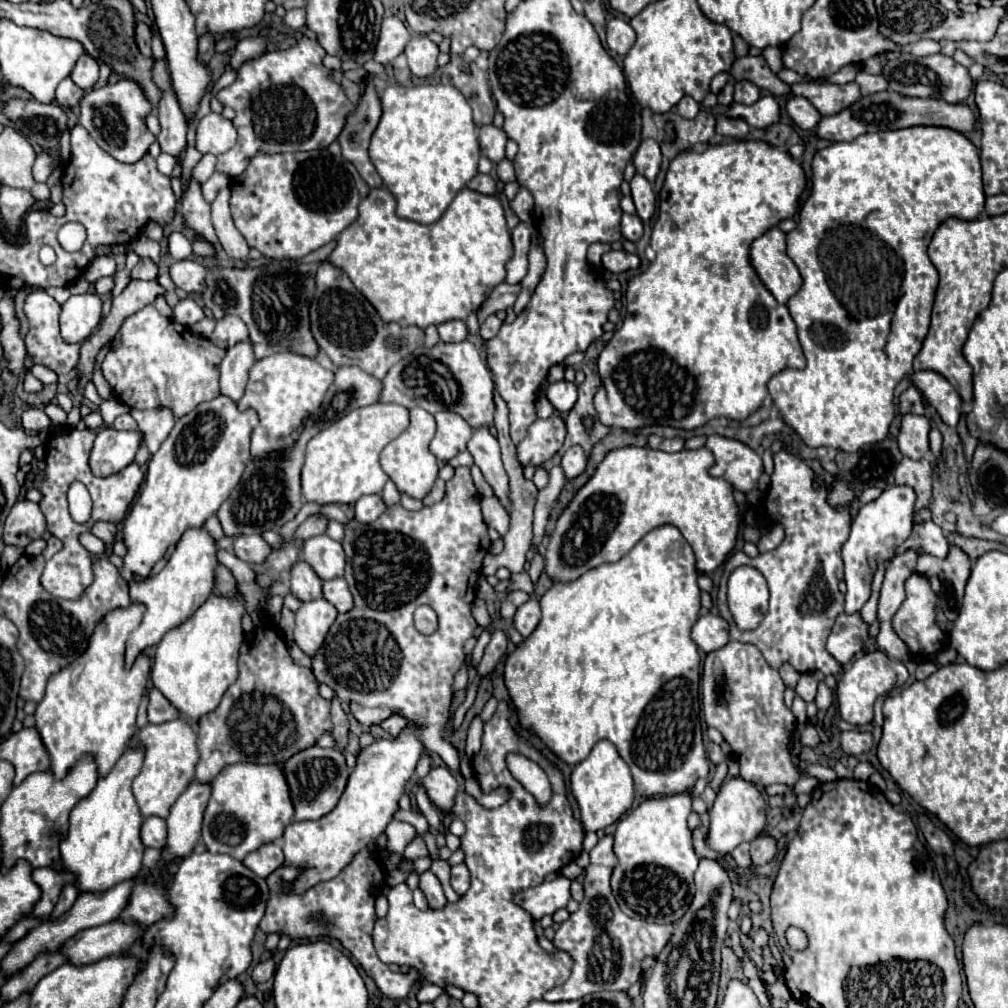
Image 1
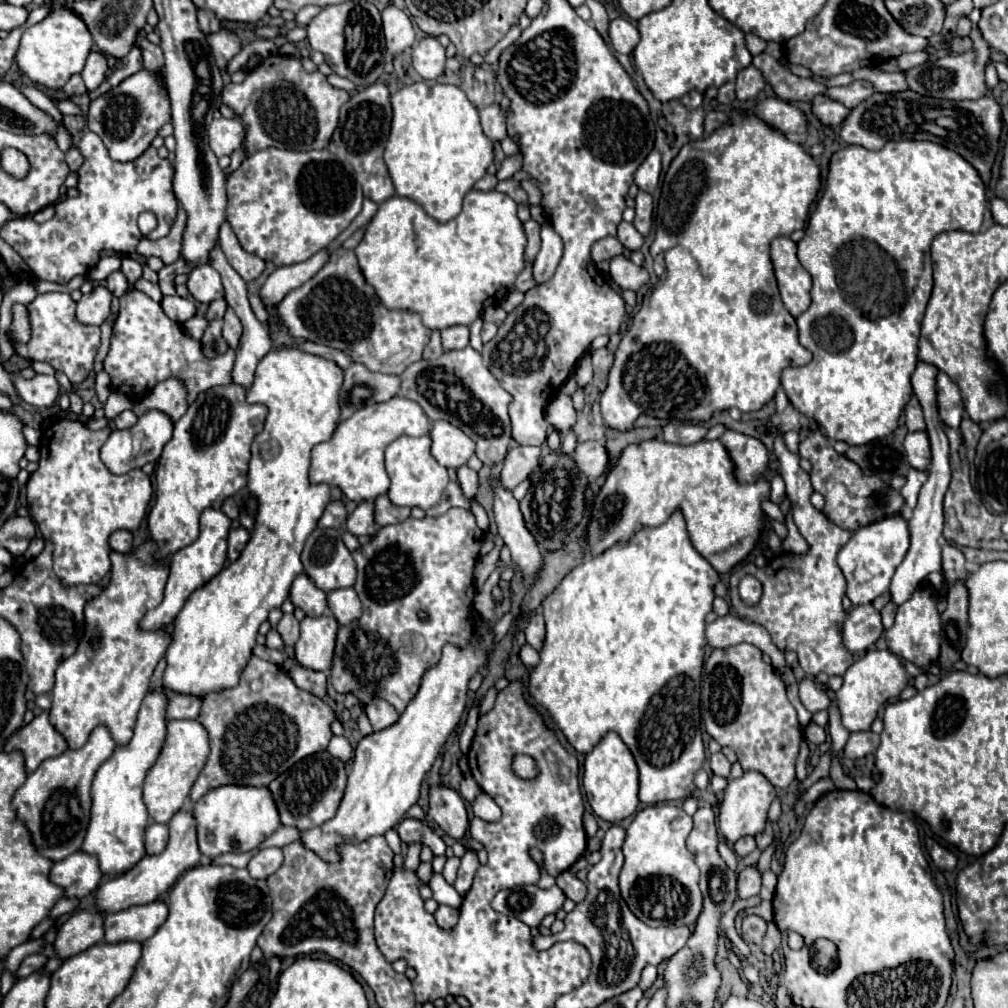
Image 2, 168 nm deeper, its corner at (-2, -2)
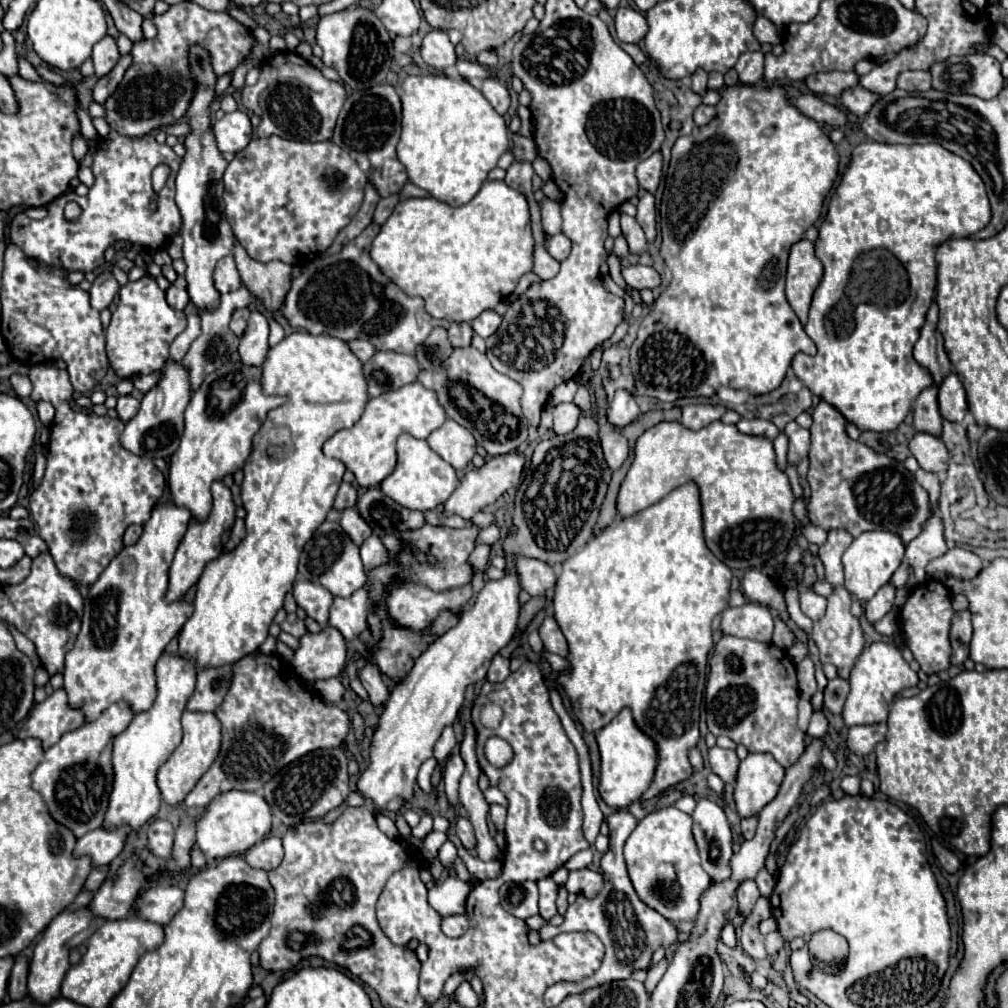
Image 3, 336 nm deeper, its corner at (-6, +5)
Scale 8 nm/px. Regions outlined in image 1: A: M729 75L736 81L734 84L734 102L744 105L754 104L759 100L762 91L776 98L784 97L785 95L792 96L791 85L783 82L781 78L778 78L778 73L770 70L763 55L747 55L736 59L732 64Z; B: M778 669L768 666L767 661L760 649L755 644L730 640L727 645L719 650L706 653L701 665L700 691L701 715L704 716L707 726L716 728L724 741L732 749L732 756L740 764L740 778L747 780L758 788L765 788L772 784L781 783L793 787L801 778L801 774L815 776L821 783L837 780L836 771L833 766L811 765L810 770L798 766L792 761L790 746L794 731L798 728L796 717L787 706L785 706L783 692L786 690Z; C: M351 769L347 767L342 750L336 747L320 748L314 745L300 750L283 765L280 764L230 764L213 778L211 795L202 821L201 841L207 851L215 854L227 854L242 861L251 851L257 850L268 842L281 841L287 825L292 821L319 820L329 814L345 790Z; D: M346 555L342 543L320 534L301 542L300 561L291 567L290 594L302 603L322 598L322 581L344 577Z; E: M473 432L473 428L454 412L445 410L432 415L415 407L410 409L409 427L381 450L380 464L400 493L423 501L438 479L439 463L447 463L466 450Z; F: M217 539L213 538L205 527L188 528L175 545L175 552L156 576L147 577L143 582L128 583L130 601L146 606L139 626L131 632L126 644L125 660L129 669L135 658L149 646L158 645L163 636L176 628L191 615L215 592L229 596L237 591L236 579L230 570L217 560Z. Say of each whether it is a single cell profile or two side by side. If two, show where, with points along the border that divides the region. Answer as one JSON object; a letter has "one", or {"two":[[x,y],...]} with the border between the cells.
{"A":{"two":[[736,81],[742,79],[750,80],[761,91]]},"B":"one","C":{"two":[[281,765],[281,771],[288,786],[290,802],[293,808],[292,820]]},"D":{"two":[[300,559],[311,569],[322,580]]},"E":{"two":[[434,415],[435,433],[428,447],[429,451],[439,462]]},"F":{"two":[[219,562],[214,570],[214,591]]}}

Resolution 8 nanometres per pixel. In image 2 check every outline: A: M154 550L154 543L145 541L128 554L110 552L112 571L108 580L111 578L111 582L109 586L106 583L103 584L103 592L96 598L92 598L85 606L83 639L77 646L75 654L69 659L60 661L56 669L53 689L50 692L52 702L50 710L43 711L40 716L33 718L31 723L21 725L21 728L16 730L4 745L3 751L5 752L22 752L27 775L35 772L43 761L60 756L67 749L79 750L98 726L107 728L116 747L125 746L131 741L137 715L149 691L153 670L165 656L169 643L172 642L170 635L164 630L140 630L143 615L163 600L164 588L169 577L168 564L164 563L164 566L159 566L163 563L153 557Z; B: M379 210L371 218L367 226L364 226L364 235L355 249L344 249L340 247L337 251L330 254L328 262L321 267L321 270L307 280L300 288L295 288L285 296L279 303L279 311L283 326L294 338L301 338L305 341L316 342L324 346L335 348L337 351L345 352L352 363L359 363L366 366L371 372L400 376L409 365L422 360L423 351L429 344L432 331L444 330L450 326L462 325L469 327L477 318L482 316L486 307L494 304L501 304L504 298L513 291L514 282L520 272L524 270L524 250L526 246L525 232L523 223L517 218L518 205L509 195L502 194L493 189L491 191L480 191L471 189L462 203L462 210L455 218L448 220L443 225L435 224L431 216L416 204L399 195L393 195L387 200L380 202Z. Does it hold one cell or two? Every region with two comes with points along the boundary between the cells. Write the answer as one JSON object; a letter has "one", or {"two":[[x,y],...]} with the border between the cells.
{"A":{"two":[[48,711],[48,721],[65,740],[68,748]]},"B":{"two":[[354,249],[357,267],[374,289],[380,303],[388,309],[413,311],[432,330]]}}

